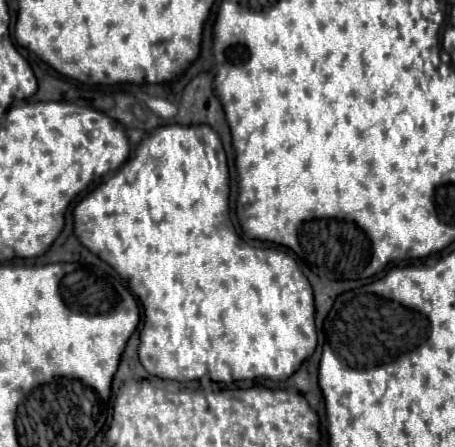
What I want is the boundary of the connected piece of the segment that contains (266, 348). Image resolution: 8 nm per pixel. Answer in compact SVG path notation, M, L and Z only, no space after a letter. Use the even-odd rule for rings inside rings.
M164 125L148 133L136 147L134 155L118 169L116 175L112 175L106 183L98 185L94 191L90 191L72 211L74 217L74 233L78 241L90 249L94 255L98 255L102 261L106 261L122 279L128 281L132 293L140 299L144 307L144 327L140 331L140 345L138 345L138 357L142 367L156 377L162 379L174 379L174 381L192 381L208 375L212 381L242 381L242 379L272 379L272 381L284 381L288 379L298 365L310 357L316 349L318 337L314 327L314 295L308 279L298 269L296 261L282 251L276 249L258 249L248 243L244 243L236 233L228 219L228 165L226 165L226 153L222 149L222 141L218 133L210 125Z

